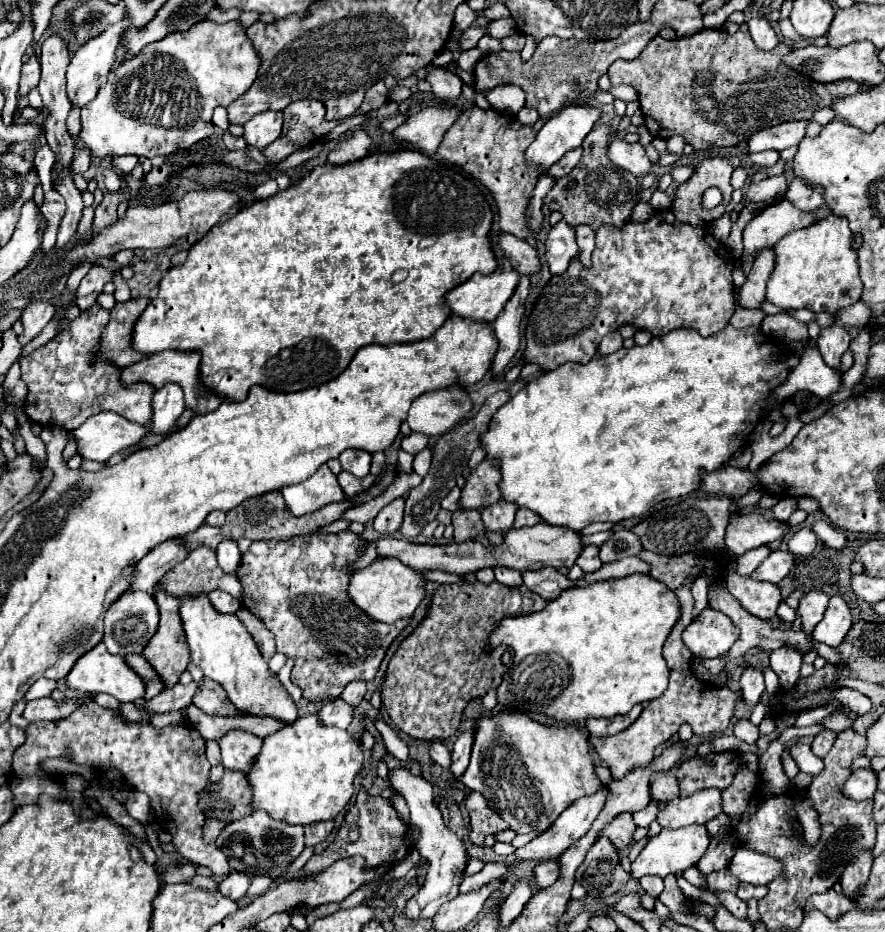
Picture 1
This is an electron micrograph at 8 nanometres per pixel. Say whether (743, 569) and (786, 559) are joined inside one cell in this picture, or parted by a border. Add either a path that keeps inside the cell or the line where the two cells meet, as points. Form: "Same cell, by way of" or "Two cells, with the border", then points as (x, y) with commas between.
Two cells, with the border (749, 576), (770, 555), (771, 552)

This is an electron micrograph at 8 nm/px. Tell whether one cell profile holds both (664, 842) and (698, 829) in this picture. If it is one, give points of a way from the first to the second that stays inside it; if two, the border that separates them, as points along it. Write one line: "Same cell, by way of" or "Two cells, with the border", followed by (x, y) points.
Same cell, by way of (682, 836)

